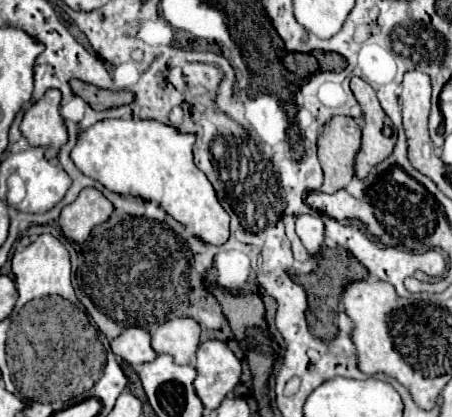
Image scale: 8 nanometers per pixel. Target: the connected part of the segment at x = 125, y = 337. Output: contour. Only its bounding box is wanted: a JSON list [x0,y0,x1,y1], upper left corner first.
[111,327,157,367]

